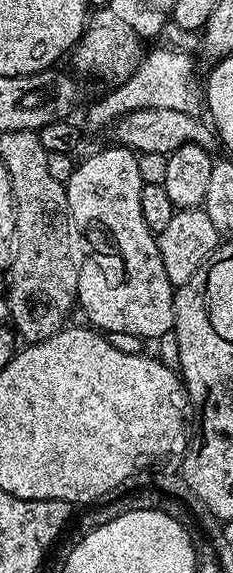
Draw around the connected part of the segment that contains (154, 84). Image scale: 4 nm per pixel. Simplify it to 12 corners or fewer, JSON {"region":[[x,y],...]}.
{"region":[[189,52],[145,54],[86,113],[94,129],[141,109],[197,114]]}

